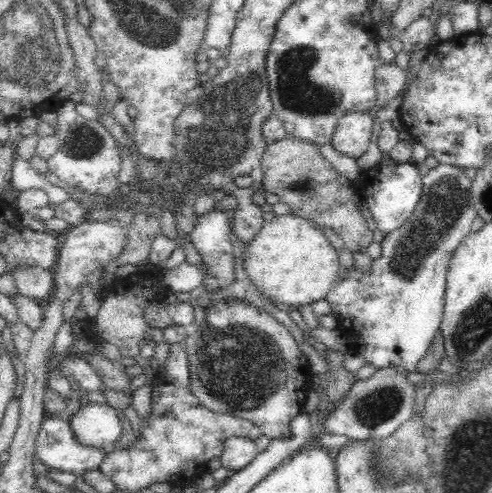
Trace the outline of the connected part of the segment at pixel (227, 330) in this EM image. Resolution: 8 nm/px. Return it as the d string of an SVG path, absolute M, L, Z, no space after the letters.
M230 298L214 302L206 309L199 330L190 332L185 347L189 360L189 387L202 406L214 412L225 412L251 420L261 430L261 434L269 439L287 436L290 420L304 408L306 394L310 390L306 382L314 379L308 359L300 351L290 329L247 300Z

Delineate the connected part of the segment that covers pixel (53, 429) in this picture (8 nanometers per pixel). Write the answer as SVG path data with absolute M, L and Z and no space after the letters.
M46 413L40 420L35 454L50 468L80 476L88 470L98 469L108 450L84 446L76 438L70 423L56 414Z

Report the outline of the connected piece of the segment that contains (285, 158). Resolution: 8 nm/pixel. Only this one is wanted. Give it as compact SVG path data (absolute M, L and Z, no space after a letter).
M290 136L276 140L273 144L268 145L266 151L262 154L261 168L263 178L262 189L277 195L280 203L288 205L290 213L301 215L317 225L329 226L336 234L339 234L350 251L367 254L367 248L373 241L373 232L368 229L366 221L362 217L361 208L353 200L354 191L351 188L352 183L347 177L338 173L332 164L322 157L318 146L303 139Z

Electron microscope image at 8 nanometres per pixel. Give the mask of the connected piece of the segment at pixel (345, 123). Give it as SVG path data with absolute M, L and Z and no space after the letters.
M350 110L340 118L331 141L338 152L355 159L366 152L375 124L375 117L371 114L370 110Z

